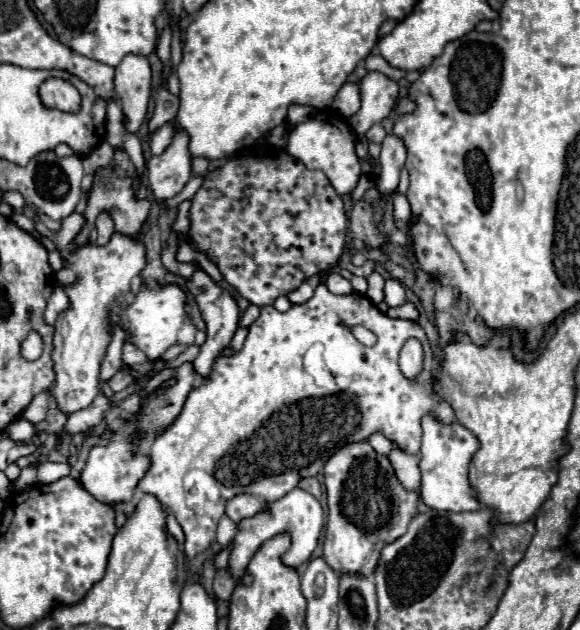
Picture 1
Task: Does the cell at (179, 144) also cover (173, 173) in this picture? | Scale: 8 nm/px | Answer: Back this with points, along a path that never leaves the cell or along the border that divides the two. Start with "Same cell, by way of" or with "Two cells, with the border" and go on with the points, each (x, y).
Same cell, by way of (175, 159)

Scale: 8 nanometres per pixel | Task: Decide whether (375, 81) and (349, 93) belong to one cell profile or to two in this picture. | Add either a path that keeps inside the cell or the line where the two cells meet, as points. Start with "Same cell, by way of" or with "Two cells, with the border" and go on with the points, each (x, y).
Two cells, with the border (347, 119), (350, 119), (360, 109), (361, 94), (359, 84)

